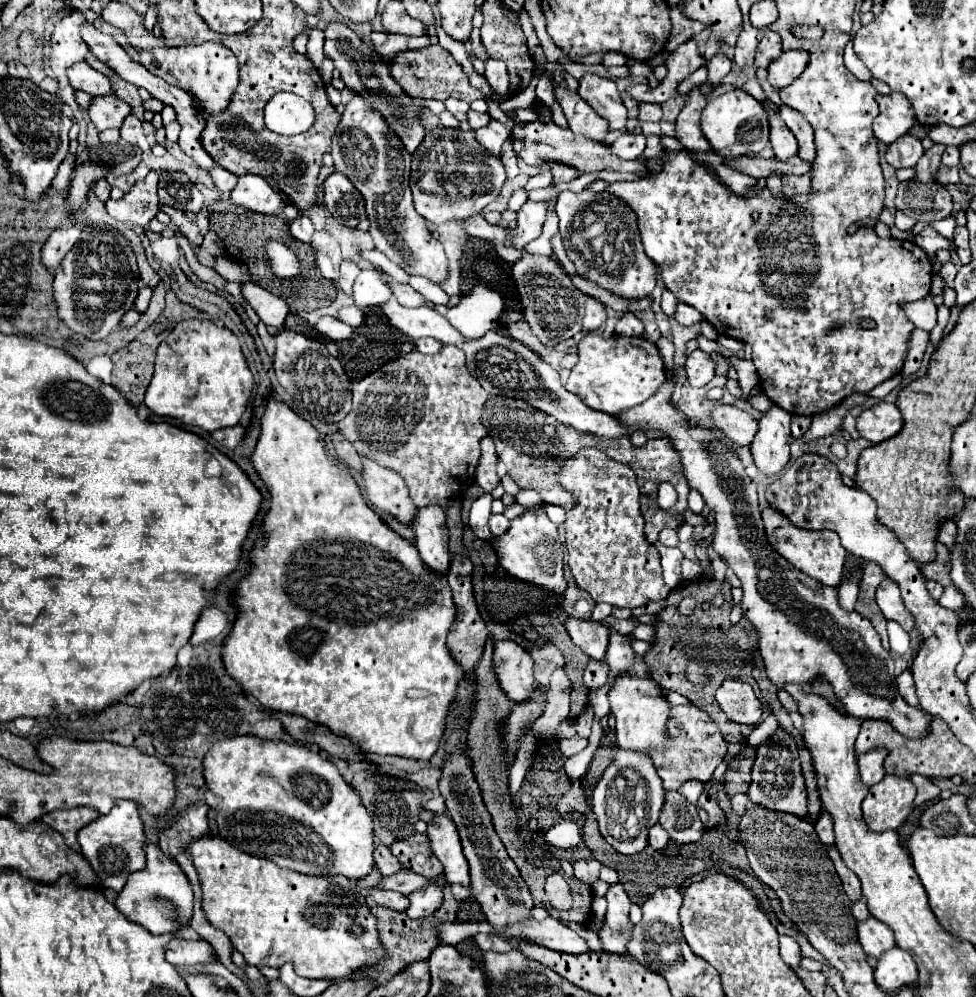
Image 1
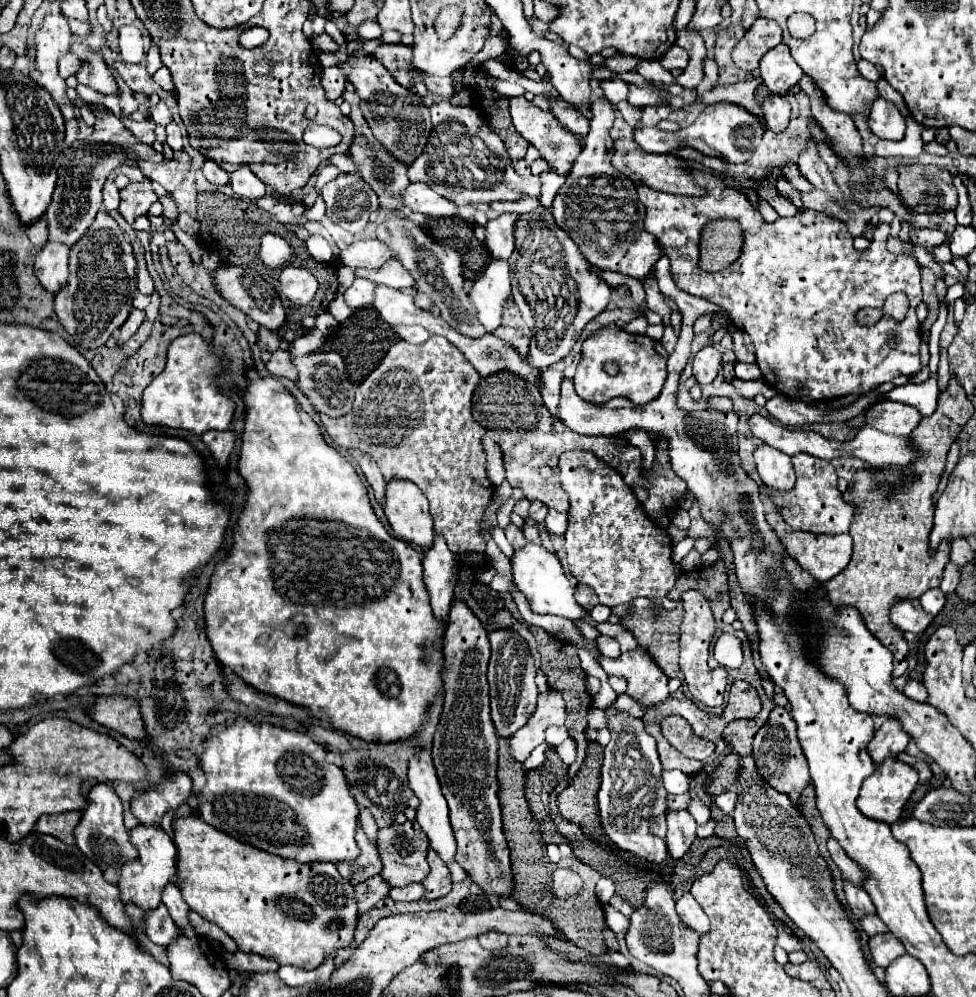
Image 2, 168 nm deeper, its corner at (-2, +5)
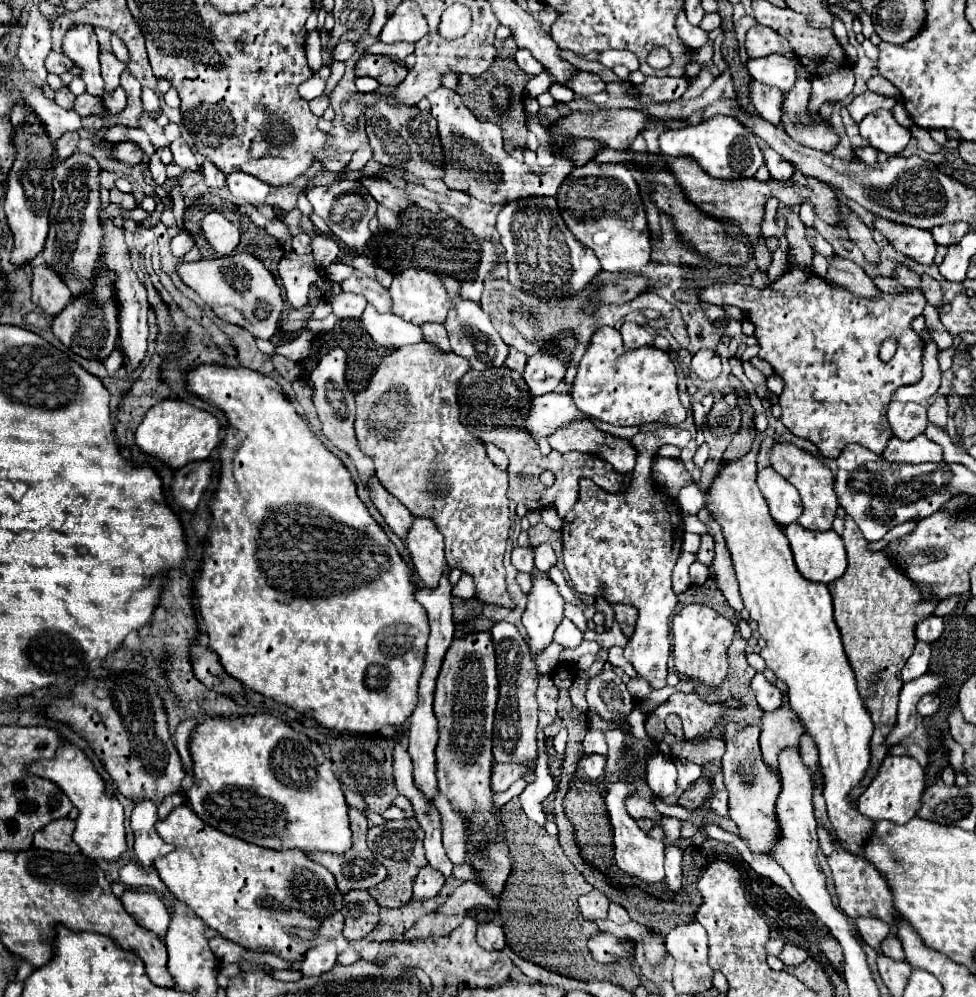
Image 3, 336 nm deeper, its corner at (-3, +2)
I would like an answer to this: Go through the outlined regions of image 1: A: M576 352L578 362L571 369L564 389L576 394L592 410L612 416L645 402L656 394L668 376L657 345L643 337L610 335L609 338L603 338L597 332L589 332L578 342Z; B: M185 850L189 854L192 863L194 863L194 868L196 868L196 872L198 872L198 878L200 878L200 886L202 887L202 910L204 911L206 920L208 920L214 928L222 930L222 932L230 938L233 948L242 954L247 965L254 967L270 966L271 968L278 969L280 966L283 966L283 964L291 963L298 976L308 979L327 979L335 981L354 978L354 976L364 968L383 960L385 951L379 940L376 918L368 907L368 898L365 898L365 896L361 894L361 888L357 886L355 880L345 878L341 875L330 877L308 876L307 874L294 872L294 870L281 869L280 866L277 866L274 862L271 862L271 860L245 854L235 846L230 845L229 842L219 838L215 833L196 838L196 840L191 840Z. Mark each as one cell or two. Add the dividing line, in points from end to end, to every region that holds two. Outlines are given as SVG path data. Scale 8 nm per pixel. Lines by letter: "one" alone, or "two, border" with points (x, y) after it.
A: one
B: one

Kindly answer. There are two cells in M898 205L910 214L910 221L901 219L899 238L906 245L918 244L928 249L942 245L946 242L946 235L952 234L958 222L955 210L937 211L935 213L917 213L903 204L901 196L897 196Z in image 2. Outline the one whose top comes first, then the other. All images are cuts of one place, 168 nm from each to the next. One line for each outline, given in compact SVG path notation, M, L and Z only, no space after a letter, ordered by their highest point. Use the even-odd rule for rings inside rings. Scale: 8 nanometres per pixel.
M898 195L897 200L899 207L910 214L910 221L906 221L905 218L901 219L902 228L899 232L899 238L906 245L910 245L911 233L916 228L932 228L942 231L944 234L952 234L958 225L955 210L937 211L935 213L917 213L914 209L907 208L906 204L903 204L901 196Z
M919 227L911 233L911 243L931 249L937 245L944 244L947 239L946 235L936 229Z

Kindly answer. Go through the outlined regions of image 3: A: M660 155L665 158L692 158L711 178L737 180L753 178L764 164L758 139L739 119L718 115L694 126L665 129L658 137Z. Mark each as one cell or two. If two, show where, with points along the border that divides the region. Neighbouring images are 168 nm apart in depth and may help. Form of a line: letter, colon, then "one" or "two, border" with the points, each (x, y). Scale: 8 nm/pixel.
A: one

